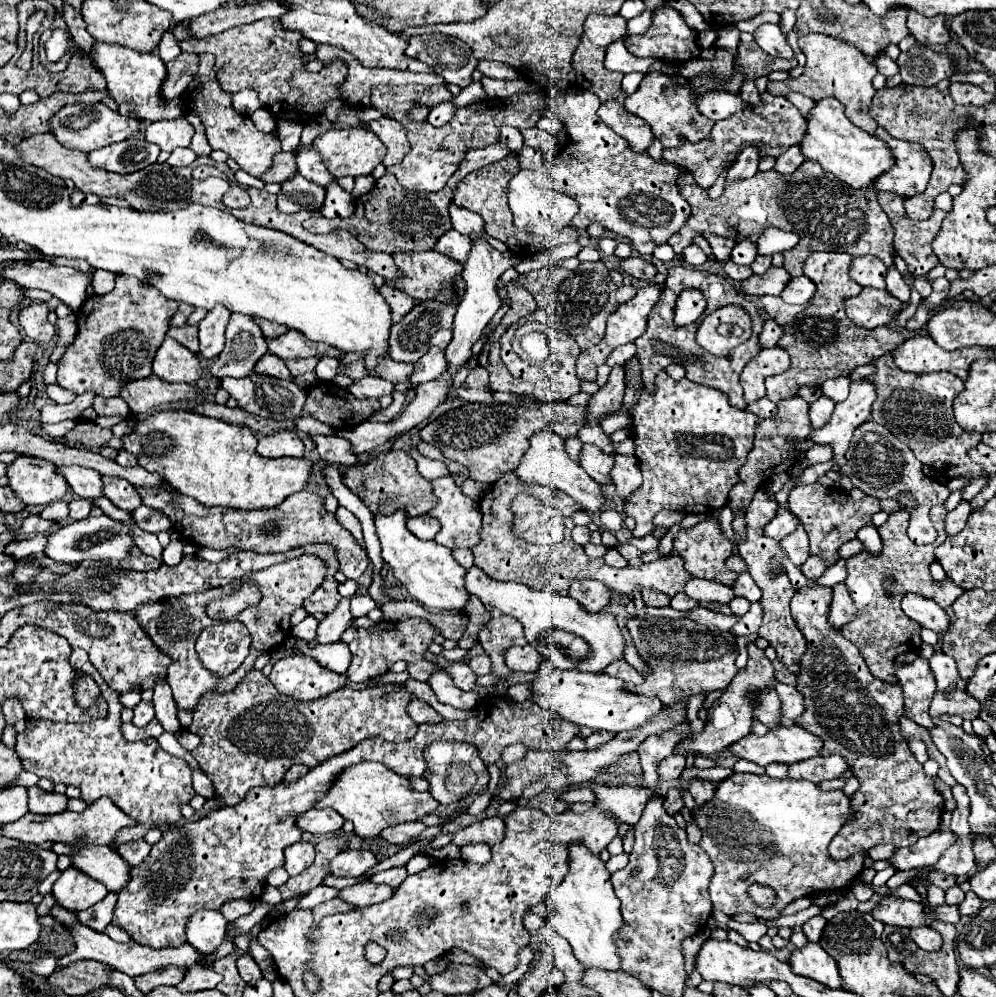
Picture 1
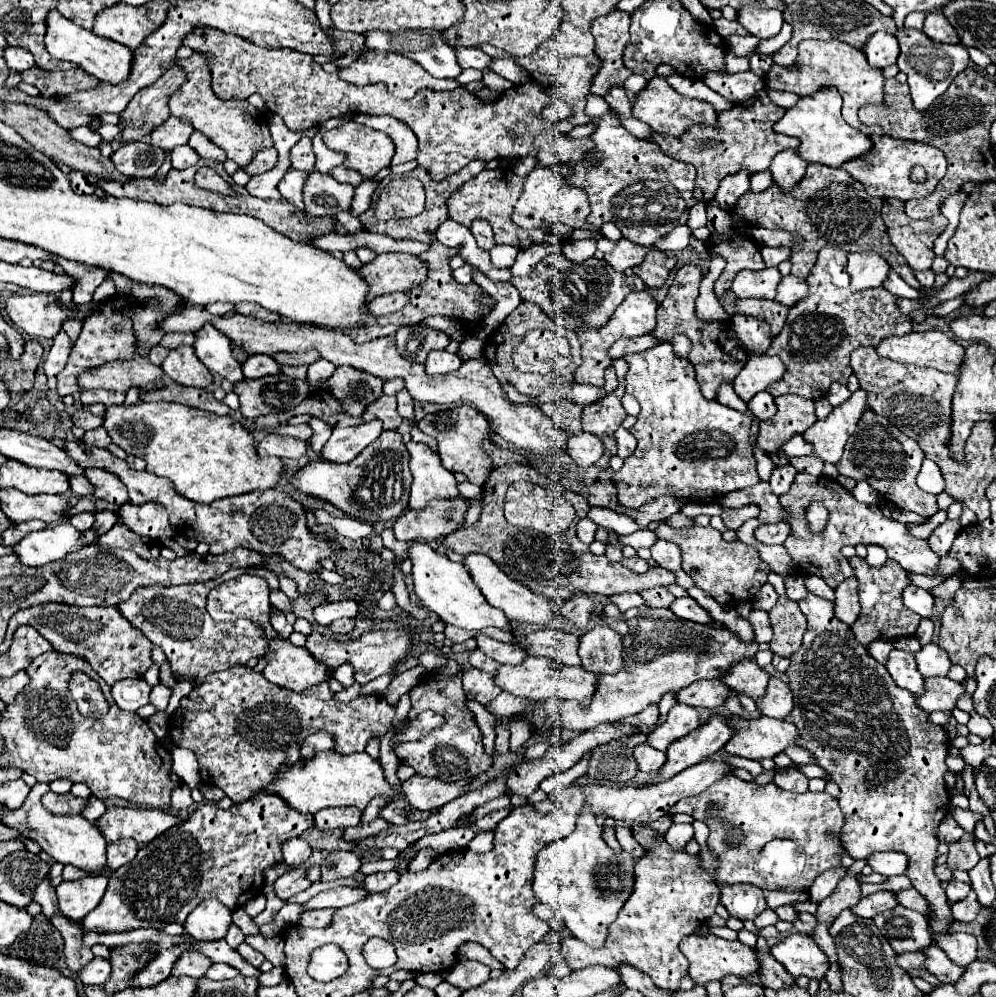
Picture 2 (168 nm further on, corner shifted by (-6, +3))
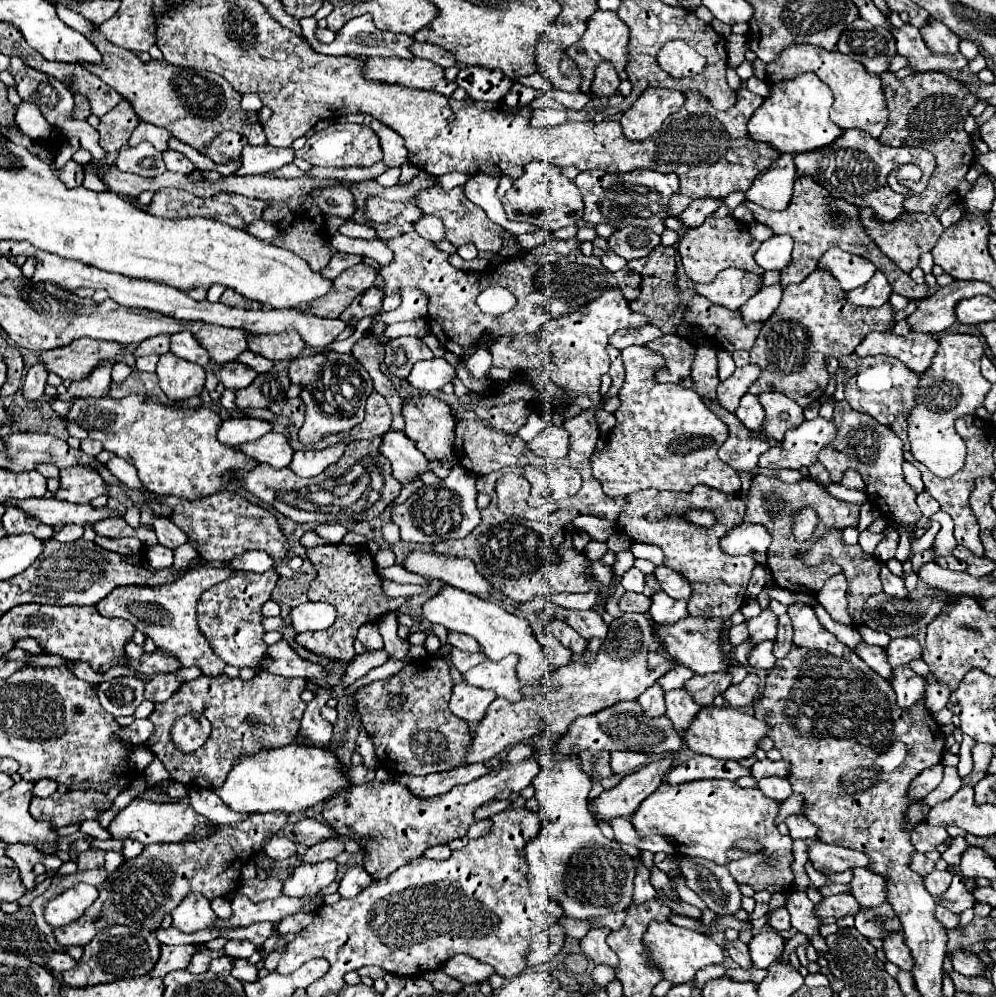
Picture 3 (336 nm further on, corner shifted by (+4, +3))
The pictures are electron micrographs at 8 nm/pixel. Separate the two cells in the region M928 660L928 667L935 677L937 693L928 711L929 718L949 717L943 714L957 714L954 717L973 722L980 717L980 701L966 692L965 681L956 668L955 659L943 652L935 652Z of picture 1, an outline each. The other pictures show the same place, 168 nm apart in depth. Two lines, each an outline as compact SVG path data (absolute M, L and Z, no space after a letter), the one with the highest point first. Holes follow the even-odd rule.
M935 652L928 660L928 667L935 677L937 692L944 693L952 689L966 690L968 681L965 681L956 668L955 659L943 652Z
M952 689L937 692L928 711L929 718L949 717L943 714L957 714L954 717L973 722L980 717L980 701L969 695L966 690Z

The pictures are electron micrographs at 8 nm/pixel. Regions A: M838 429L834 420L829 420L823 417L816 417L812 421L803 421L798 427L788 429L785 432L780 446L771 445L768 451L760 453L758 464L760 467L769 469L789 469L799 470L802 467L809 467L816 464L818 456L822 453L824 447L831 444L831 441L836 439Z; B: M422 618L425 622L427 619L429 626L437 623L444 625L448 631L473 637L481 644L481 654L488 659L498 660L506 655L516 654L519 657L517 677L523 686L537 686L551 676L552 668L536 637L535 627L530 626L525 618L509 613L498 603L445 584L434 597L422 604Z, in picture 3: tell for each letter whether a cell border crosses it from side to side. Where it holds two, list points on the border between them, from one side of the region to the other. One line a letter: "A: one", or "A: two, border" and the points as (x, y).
A: one
B: one

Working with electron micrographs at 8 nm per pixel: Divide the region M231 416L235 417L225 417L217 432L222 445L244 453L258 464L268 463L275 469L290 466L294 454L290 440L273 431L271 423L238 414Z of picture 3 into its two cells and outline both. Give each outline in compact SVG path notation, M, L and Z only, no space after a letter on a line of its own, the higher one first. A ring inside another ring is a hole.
M233 414L233 419L225 417L217 432L217 437L222 445L240 451L241 445L255 441L273 431L273 425L262 419L253 419L238 414Z
M275 431L263 435L258 440L241 445L240 452L255 459L258 464L268 463L275 469L290 466L294 454L290 440Z

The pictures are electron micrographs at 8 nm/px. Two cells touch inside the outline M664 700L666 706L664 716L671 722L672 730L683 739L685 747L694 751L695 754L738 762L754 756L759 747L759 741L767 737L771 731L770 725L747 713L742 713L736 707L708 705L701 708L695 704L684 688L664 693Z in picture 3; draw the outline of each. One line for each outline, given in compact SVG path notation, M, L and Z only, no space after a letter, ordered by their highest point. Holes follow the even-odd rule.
M684 688L664 693L664 700L666 706L664 716L671 722L672 730L683 739L684 733L691 727L702 708L695 704Z
M708 705L699 711L691 727L684 733L683 742L685 747L694 751L695 754L738 762L754 756L755 751L758 750L759 741L767 737L770 731L770 725L747 713L742 713L736 707Z

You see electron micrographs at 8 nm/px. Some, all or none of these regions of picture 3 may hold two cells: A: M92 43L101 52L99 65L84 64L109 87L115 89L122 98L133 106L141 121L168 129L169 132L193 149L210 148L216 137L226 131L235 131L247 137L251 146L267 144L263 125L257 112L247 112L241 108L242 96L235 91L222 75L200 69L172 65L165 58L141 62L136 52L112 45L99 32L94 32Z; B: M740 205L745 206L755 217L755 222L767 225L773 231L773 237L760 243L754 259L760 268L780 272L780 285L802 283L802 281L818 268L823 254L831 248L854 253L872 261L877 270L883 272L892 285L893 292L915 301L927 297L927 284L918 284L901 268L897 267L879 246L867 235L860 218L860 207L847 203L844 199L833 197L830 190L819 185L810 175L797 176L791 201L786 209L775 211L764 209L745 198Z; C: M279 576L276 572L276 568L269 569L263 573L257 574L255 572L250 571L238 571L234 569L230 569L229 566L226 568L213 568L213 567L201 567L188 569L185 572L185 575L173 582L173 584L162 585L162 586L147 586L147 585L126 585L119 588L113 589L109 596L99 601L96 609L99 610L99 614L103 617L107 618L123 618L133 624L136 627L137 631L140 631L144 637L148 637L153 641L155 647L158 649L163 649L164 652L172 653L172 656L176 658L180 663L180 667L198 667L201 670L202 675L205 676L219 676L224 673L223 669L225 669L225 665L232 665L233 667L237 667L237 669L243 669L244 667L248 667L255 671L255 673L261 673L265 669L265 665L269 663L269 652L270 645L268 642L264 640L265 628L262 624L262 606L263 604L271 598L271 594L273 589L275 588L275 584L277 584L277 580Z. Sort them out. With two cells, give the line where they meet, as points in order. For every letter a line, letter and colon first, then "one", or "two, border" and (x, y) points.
A: one
B: two, border (774, 235), (789, 235), (793, 242), (790, 260), (780, 272)
C: two, border (238, 571), (212, 584), (196, 602), (198, 627), (208, 638), (214, 652), (228, 663)

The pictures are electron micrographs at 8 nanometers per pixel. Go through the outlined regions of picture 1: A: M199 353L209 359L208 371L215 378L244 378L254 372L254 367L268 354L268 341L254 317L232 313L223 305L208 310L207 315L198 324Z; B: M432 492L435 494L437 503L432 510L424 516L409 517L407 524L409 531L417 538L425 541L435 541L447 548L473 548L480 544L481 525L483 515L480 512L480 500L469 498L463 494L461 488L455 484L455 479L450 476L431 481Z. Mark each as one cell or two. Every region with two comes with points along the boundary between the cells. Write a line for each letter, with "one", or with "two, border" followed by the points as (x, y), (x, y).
A: two, border (232, 313), (225, 328), (222, 349), (213, 358), (209, 359)
B: two, border (426, 514), (431, 515), (439, 522), (438, 532), (434, 536), (434, 540)

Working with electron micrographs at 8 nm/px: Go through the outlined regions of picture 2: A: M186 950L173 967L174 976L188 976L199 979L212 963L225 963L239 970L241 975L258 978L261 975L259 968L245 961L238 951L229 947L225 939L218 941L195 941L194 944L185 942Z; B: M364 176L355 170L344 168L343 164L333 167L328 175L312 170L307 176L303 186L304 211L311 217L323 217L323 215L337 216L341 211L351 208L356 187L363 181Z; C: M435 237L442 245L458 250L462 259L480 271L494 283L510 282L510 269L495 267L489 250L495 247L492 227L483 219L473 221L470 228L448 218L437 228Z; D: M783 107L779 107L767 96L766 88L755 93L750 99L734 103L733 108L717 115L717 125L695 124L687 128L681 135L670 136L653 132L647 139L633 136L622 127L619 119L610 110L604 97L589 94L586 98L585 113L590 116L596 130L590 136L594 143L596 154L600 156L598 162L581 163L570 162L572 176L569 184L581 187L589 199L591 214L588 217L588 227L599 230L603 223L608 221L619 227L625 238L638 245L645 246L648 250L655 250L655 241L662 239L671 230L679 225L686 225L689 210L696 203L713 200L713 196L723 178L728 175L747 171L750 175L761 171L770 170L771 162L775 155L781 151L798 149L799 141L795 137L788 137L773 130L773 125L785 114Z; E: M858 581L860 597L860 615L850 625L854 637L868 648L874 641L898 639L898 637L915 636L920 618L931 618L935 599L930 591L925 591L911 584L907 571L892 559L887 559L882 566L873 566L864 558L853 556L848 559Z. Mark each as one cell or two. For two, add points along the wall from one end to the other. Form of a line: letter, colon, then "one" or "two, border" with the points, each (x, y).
A: two, border (186, 950), (197, 948), (212, 962)
B: two, border (328, 174), (341, 182), (347, 182), (355, 187)
C: two, border (470, 228), (470, 233), (476, 244), (488, 251)
D: two, border (648, 137), (663, 152), (675, 160), (688, 162), (695, 169), (692, 196), (697, 201)
E: two, border (910, 584), (900, 593), (901, 600), (907, 608), (920, 617)

